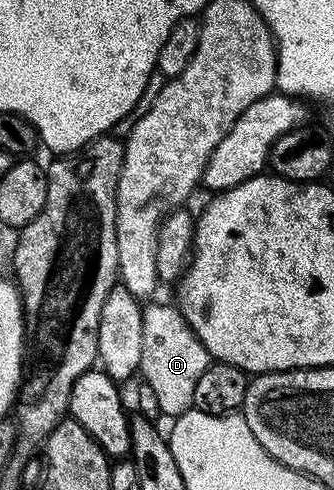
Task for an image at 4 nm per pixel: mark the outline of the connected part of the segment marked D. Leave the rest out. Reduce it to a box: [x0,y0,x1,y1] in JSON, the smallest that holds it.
[139,303,210,418]

